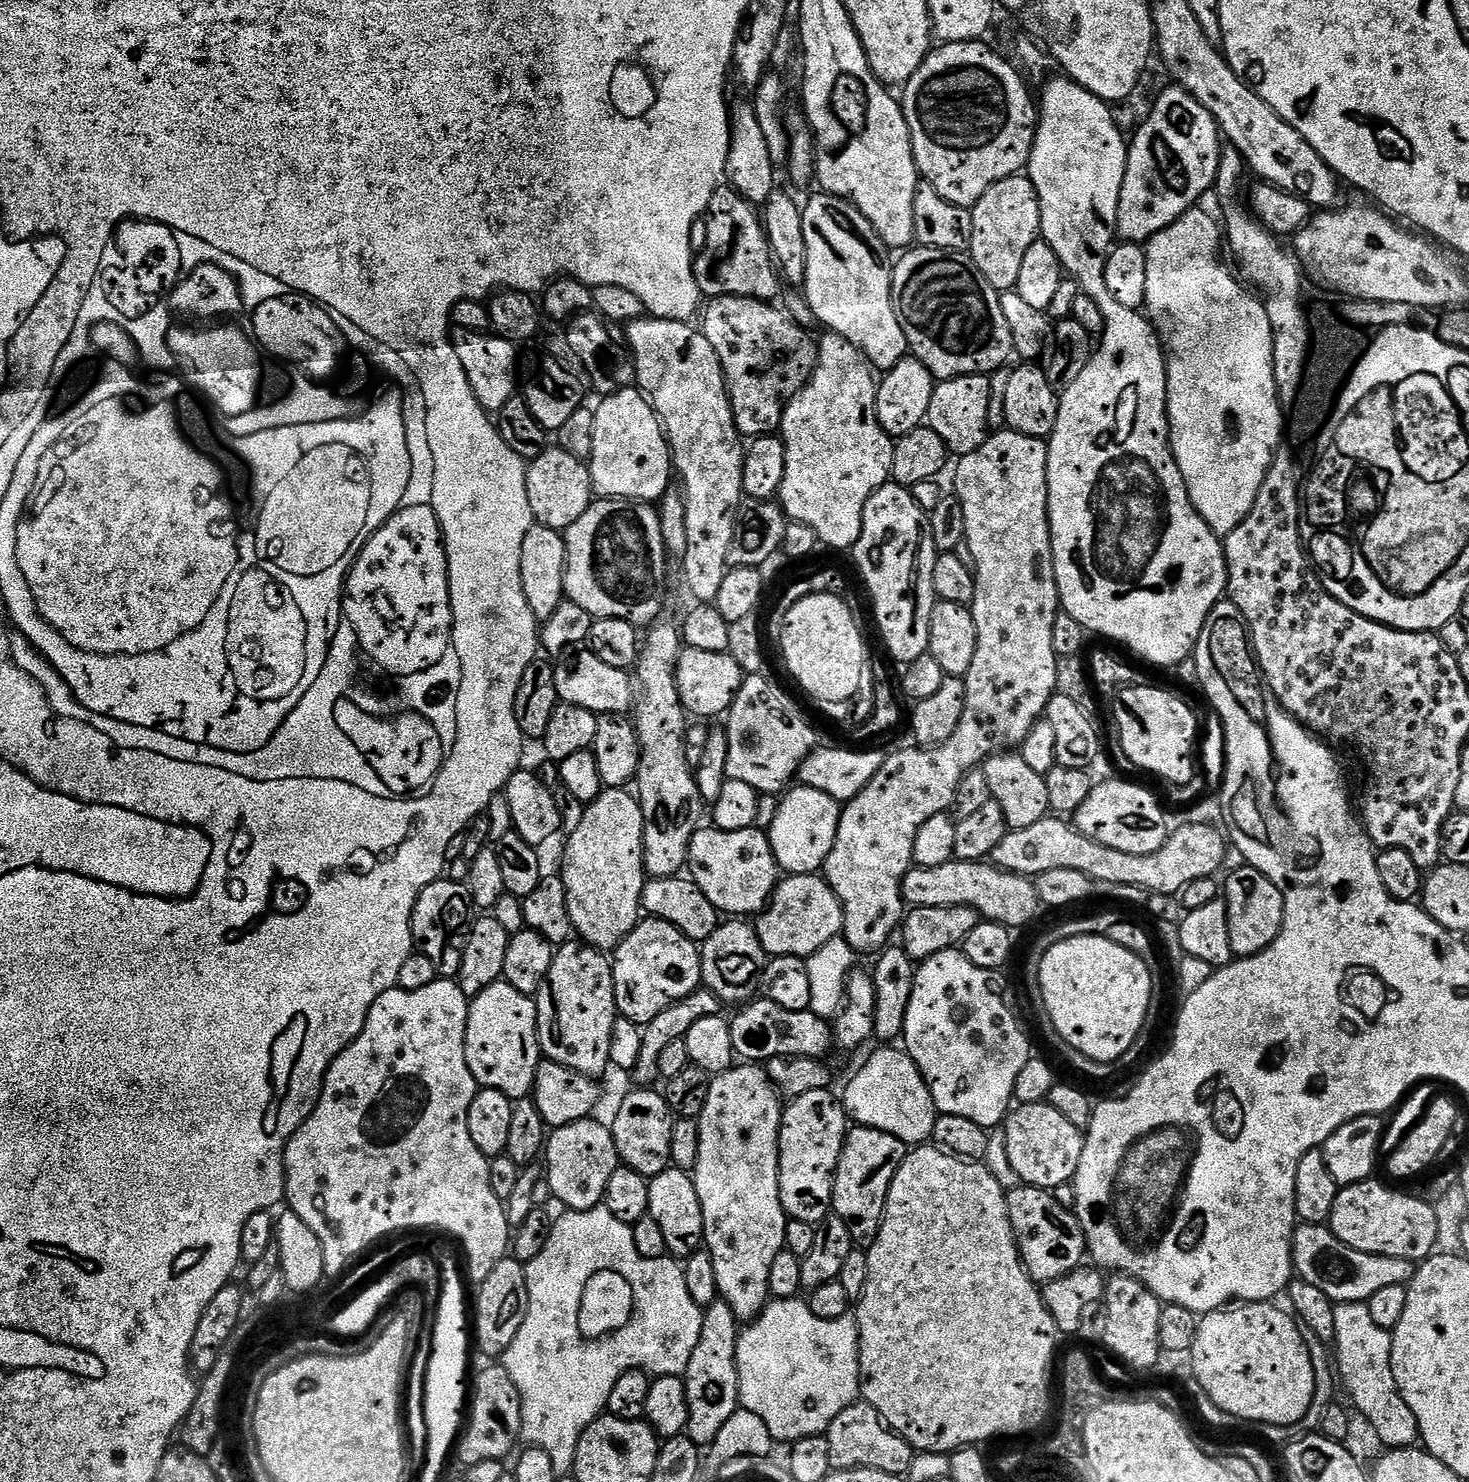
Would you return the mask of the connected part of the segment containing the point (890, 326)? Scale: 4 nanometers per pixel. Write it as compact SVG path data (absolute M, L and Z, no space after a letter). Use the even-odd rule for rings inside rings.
M819 194L807 205L806 203L802 208L802 234L806 234L806 278L802 285L803 295L806 297L809 306L812 308L816 315L817 321L829 332L837 332L842 338L846 338L852 345L855 346L866 359L873 369L889 370L900 360L909 355L910 349L906 342L906 334L902 334L902 326L896 317L896 311L892 305L892 270L893 265L888 264L888 256L890 250L882 242L882 238L878 238L878 230L874 230L874 226L870 226L870 222L866 222L866 218L860 211L853 206L851 200L844 200L841 196L830 196L827 194Z

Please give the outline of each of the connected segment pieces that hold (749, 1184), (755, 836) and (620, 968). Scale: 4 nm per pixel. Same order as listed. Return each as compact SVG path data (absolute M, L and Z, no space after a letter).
M740 1062L725 1070L725 1072L712 1076L710 1094L706 1098L706 1106L698 1117L700 1125L700 1137L698 1138L698 1162L694 1169L694 1179L698 1198L702 1206L702 1218L704 1219L704 1244L706 1250L714 1258L714 1274L718 1278L719 1299L724 1300L730 1306L730 1310L736 1315L737 1321L751 1322L759 1316L764 1305L769 1303L770 1293L770 1265L774 1258L778 1258L780 1252L785 1251L784 1239L786 1238L786 1226L788 1217L784 1215L784 1207L780 1201L780 1117L782 1115L782 1100L771 1080L768 1079L767 1071L763 1067L752 1062Z
M715 826L697 828L688 847L686 868L689 873L692 871L692 883L710 898L716 911L732 918L752 918L763 912L782 876L767 831L755 826L746 830L722 830Z
M641 919L611 957L616 991L616 1011L633 1020L635 1024L646 1025L662 1010L679 1000L685 1000L690 993L701 987L700 948L697 941L690 939L682 930L665 920Z

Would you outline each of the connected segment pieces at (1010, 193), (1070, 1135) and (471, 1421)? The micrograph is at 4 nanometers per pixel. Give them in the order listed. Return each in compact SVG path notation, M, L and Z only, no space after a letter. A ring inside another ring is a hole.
M1017 174L1002 178L1002 182L994 182L994 186L990 186L990 190L986 190L986 194L982 194L972 207L972 221L974 238L970 255L976 269L996 292L1013 291L1018 282L1018 270L1022 267L1022 257L1040 236L1040 199L1032 181L1027 175Z
M1047 1102L1016 1104L1002 1125L1002 1135L1010 1166L1014 1166L1014 1174L1018 1174L1021 1184L1060 1190L1056 1188L1063 1184L1071 1185L1075 1181L1078 1162L1082 1162L1085 1133L1071 1124L1059 1110L1054 1110L1054 1106Z
M502 1366L482 1369L476 1376L476 1385L473 1388L471 1385L470 1411L466 1416L466 1427L458 1440L461 1465L504 1460L508 1455L511 1457L512 1447L515 1446L516 1440L518 1444L521 1439L521 1422L520 1395L508 1371Z

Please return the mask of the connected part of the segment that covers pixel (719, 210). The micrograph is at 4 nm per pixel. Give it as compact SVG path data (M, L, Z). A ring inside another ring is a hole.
M731 186L714 190L706 213L706 246L692 265L701 297L741 296L765 302L781 295L782 277L764 232L757 205L742 198ZM780 292L780 293L779 293Z

